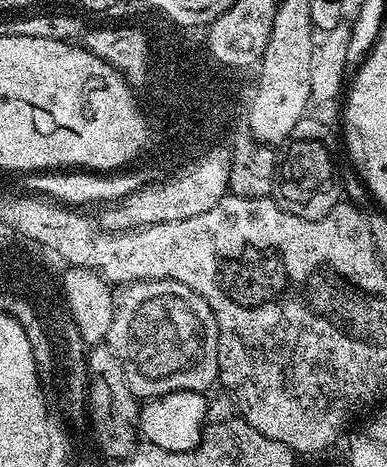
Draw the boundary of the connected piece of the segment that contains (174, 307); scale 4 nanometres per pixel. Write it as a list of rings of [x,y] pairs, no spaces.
[[[134,280],[114,292],[114,313],[108,337],[110,349],[120,358],[126,371],[128,386],[139,398],[163,396],[174,391],[205,393],[219,383],[218,327],[216,318],[196,290],[175,280]]]

